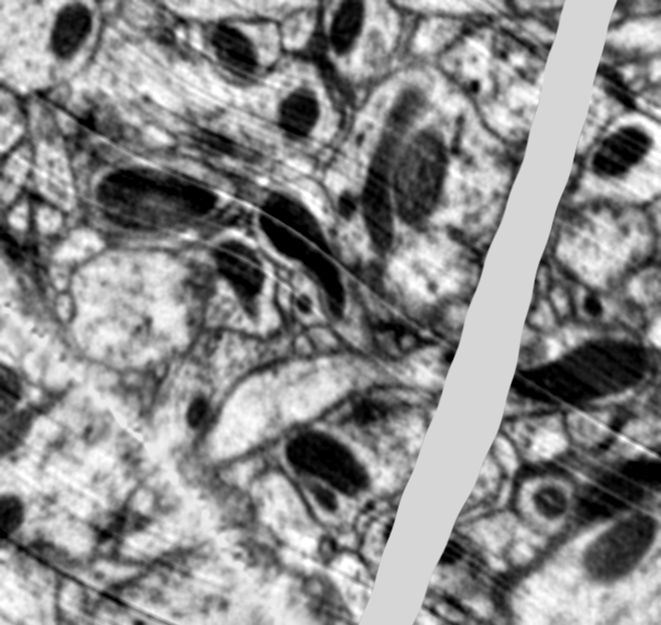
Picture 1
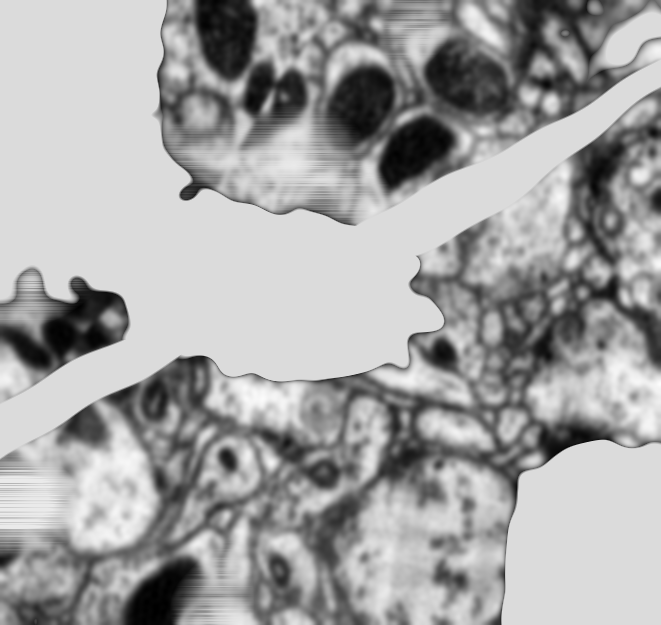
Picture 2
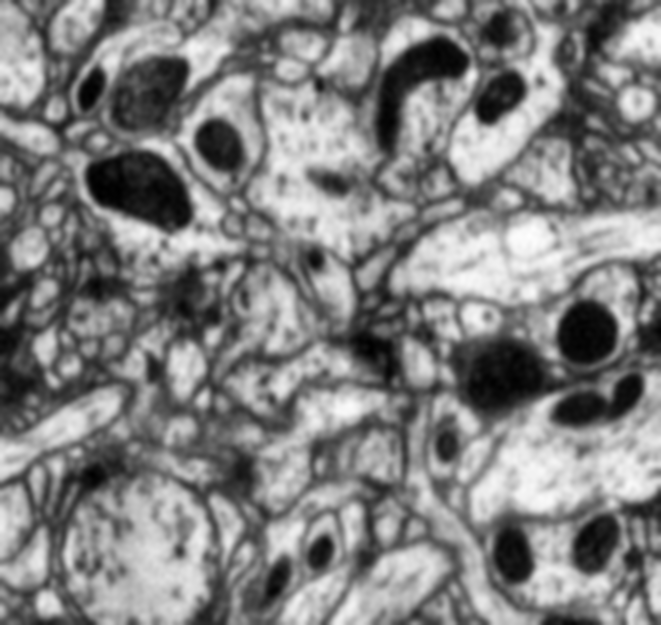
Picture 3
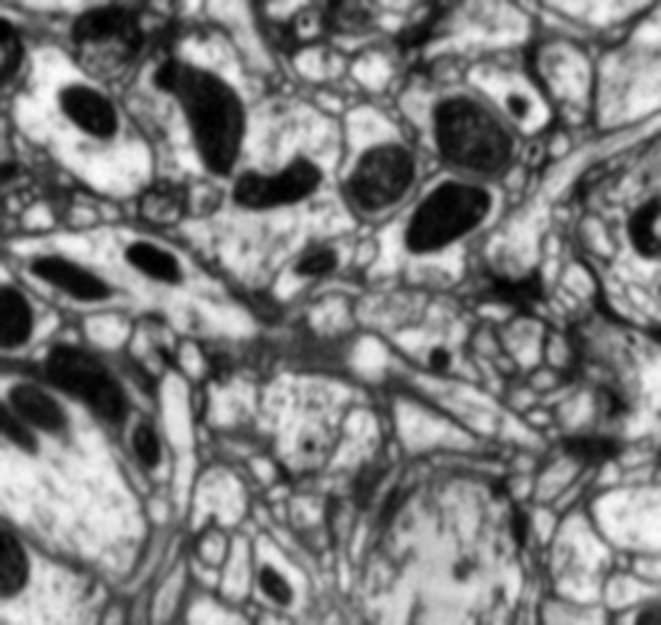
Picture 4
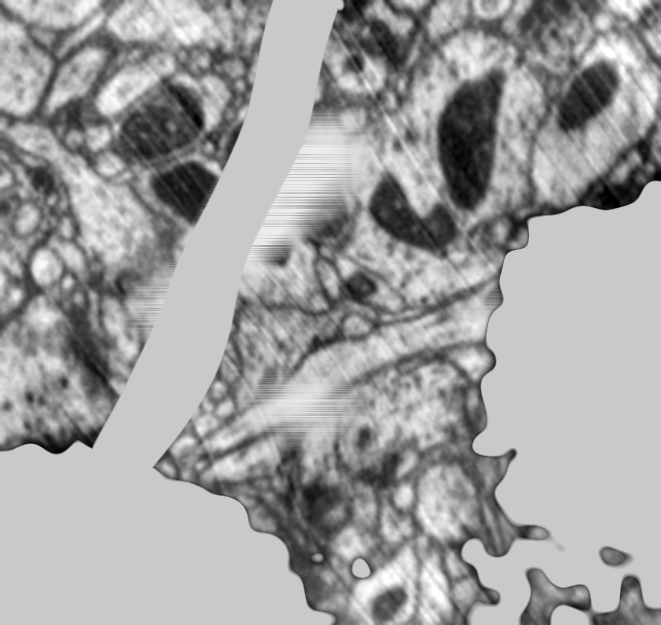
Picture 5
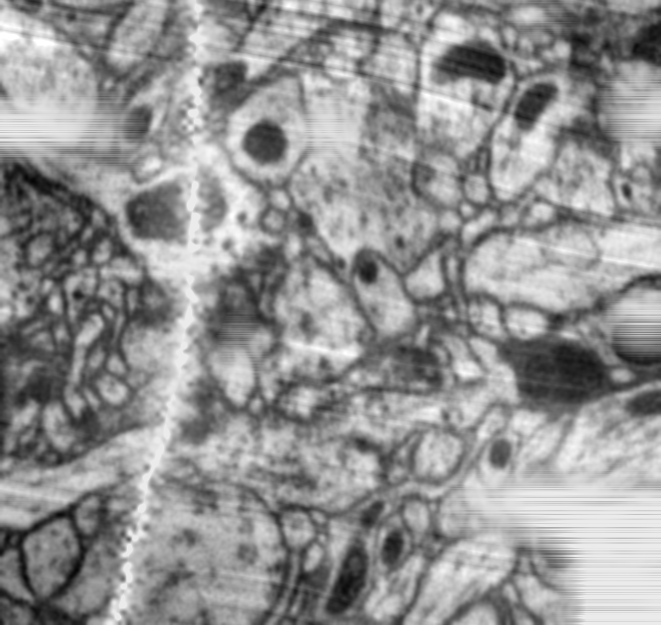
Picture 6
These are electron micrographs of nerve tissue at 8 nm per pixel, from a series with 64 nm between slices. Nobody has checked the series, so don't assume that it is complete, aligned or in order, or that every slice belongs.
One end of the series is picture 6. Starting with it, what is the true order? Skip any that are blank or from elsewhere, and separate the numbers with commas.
6, 3, 4, 5, 2, 1

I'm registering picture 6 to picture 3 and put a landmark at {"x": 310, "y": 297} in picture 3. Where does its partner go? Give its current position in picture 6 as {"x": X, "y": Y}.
{"x": 358, "y": 306}

